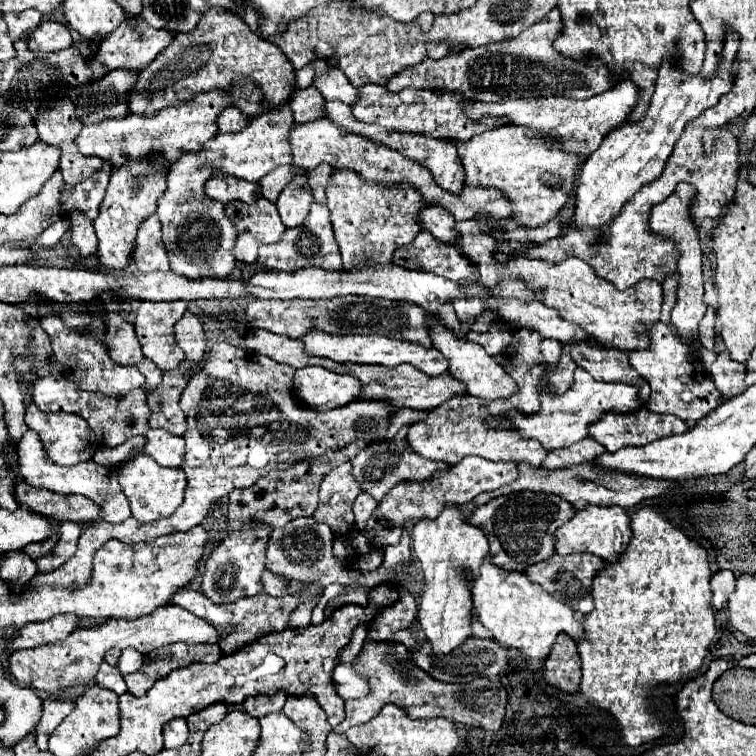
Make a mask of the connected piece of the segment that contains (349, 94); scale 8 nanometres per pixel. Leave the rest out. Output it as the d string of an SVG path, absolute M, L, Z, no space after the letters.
M319 59L315 61L315 81L313 85L321 91L321 95L331 101L339 99L345 103L355 103L359 97L359 89L349 83L349 79L341 73L341 69L331 69L327 71L325 61Z

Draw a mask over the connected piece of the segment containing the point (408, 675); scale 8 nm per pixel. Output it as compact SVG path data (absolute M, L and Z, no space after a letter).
M373 641L365 645L365 653L359 657L357 669L363 671L363 675L369 675L369 695L363 699L349 699L345 703L345 719L335 727L335 733L345 733L349 727L361 725L371 721L383 705L395 703L403 707L411 719L431 719L431 717L447 717L455 723L481 727L485 731L497 731L503 725L505 719L505 705L507 705L507 687L503 681L493 681L487 677L479 677L465 685L451 685L437 681L429 677L425 671L421 671L413 659L411 653L401 643L391 641Z

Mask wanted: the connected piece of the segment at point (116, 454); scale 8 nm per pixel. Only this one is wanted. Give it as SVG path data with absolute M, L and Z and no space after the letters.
M143 437L127 439L127 443L121 443L115 449L111 449L111 447L99 447L99 451L93 457L97 461L101 461L103 465L117 465L117 463L123 463L129 457L129 453L137 451L137 447L143 447Z

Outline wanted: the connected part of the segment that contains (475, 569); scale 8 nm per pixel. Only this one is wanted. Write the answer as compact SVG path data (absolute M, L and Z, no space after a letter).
M447 507L437 519L421 519L413 527L413 551L423 567L425 587L419 599L419 623L431 643L433 655L447 655L465 639L473 637L471 631L471 579L479 575L481 561L489 553L487 537L481 529L467 523L467 517L457 507Z

